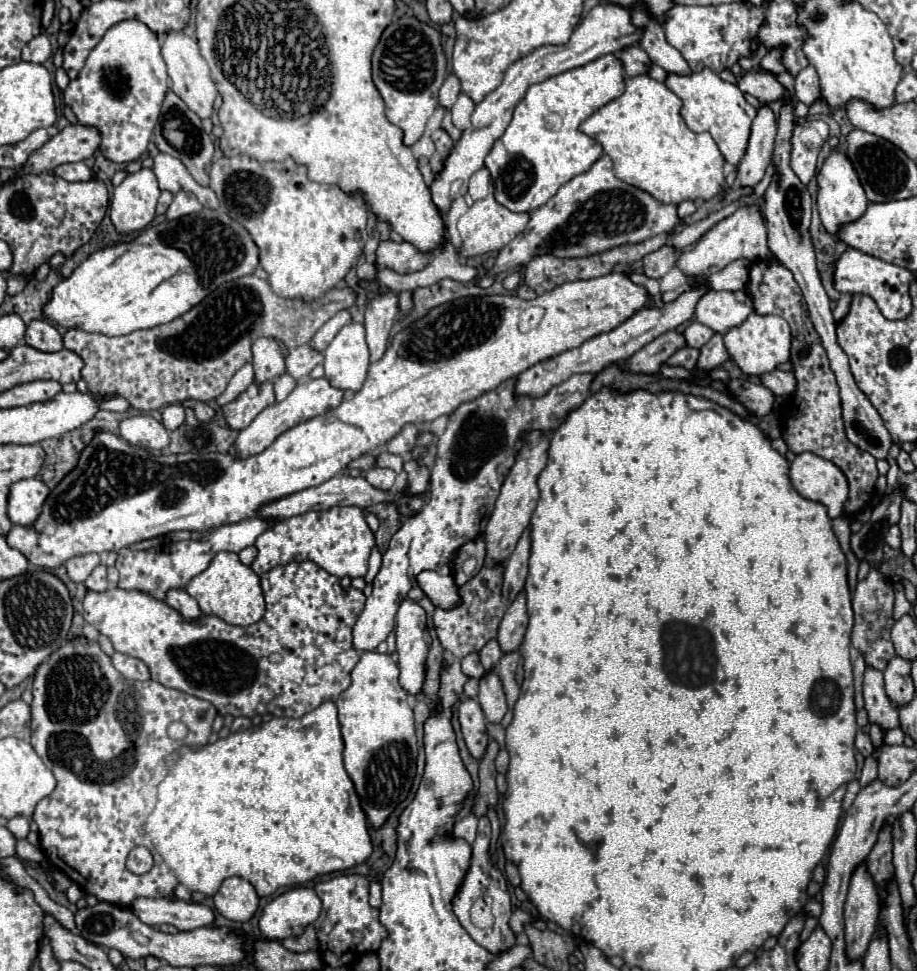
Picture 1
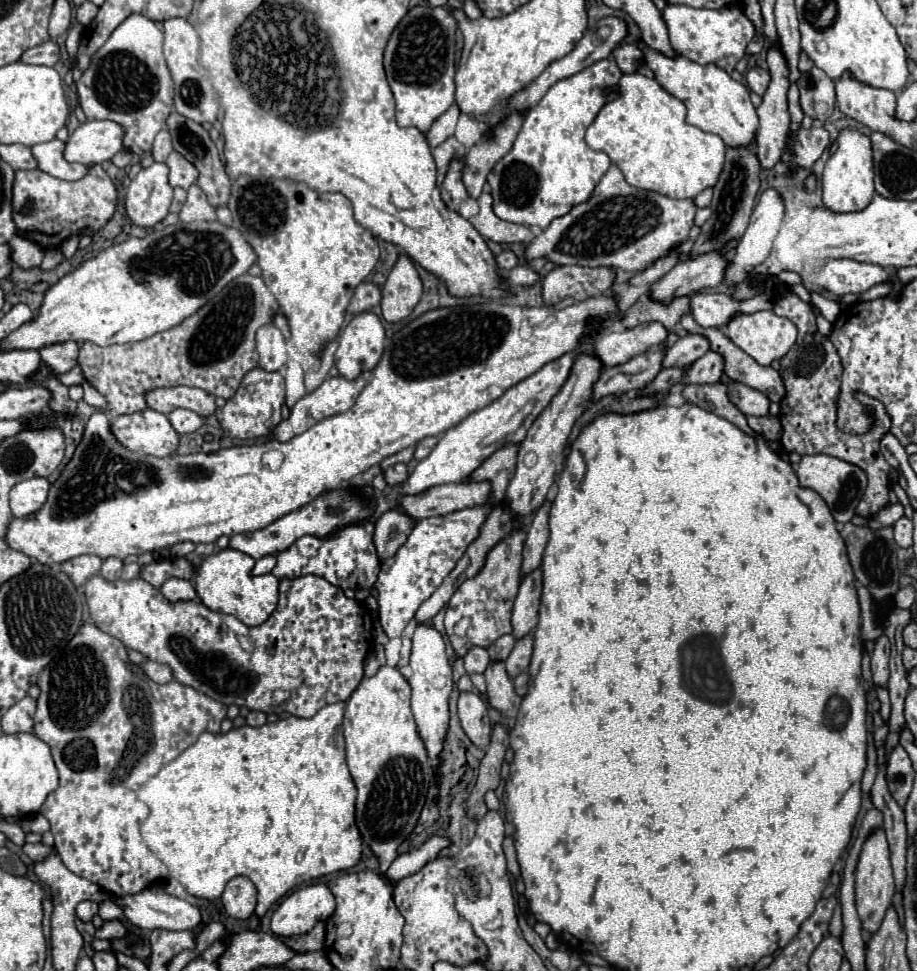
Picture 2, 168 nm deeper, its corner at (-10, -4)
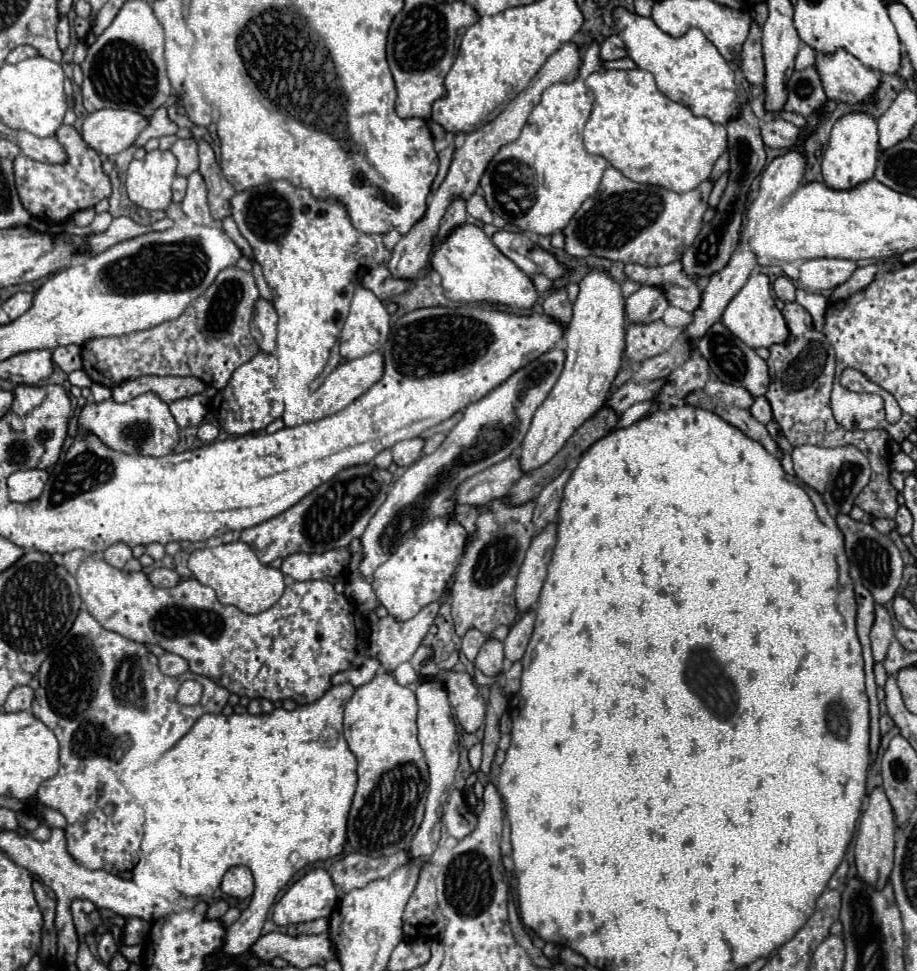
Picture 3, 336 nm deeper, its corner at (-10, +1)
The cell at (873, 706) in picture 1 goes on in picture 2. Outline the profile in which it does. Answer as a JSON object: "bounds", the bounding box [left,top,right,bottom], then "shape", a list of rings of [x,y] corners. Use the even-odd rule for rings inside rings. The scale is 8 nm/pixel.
{"bounds":[871,635,889,687],"shape":[[[881,635],[875,641],[875,651],[871,655],[871,671],[875,687],[887,687],[889,681],[889,639]]]}

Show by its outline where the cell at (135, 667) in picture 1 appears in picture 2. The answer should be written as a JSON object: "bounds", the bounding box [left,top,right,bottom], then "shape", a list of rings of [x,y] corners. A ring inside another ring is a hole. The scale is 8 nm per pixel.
{"bounds":[141,661,173,683],"shape":[[[143,661],[141,665],[141,671],[155,683],[169,683],[173,679],[171,675],[171,669],[167,665],[161,665],[161,663],[155,663],[155,661]]]}

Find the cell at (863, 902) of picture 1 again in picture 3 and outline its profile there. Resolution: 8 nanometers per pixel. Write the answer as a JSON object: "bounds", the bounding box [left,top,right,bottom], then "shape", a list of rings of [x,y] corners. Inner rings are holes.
{"bounds":[855,786,895,888],"shape":[[[877,786],[869,794],[867,810],[861,816],[859,832],[855,840],[855,864],[859,878],[875,888],[883,888],[893,870],[893,848],[895,848],[895,826],[893,826],[893,808],[883,792],[883,786]]]}

